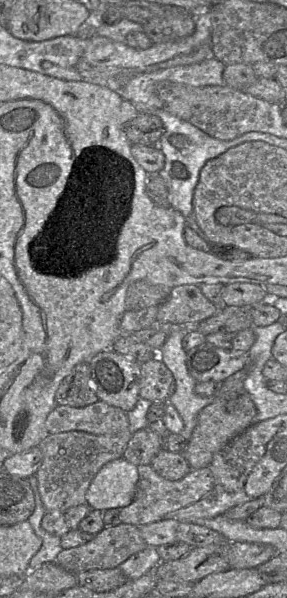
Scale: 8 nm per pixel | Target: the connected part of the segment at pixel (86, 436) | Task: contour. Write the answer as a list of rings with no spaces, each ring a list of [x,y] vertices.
[[[130,430],[103,435],[66,431],[46,436],[38,445],[43,461],[36,473],[45,510],[65,513],[70,507],[87,504],[86,493],[92,480],[105,464],[123,458],[132,434]]]

